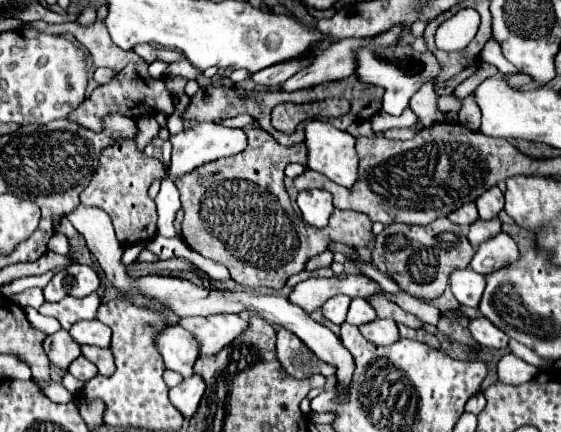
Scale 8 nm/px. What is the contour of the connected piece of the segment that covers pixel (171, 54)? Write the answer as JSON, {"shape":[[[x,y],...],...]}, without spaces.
{"shape":[[[139,45],[135,47],[135,53],[149,65],[153,61],[165,61],[165,63],[171,63],[171,61],[177,61],[179,57],[184,57],[177,51],[171,51],[171,49],[165,49],[165,47],[155,47],[155,45]]]}

